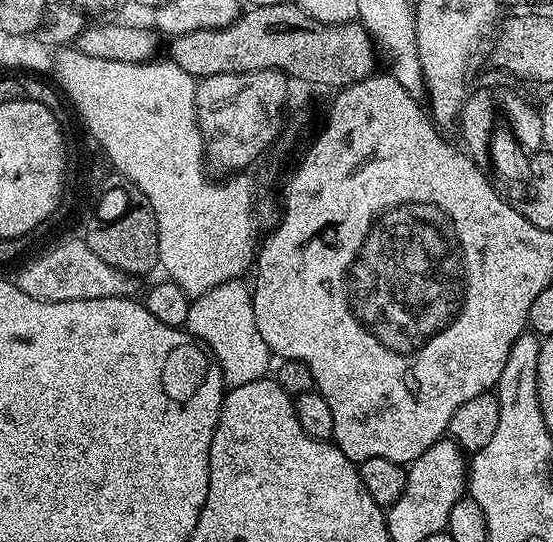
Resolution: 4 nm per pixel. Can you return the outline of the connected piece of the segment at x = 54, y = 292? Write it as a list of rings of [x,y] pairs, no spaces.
[[[81,238],[70,239],[59,247],[43,253],[39,259],[34,259],[22,272],[16,276],[18,288],[28,297],[36,297],[36,301],[80,301],[81,299],[107,299],[116,297],[124,299],[139,294],[139,280],[133,275],[125,275],[118,271],[108,261],[100,261],[96,253]]]

